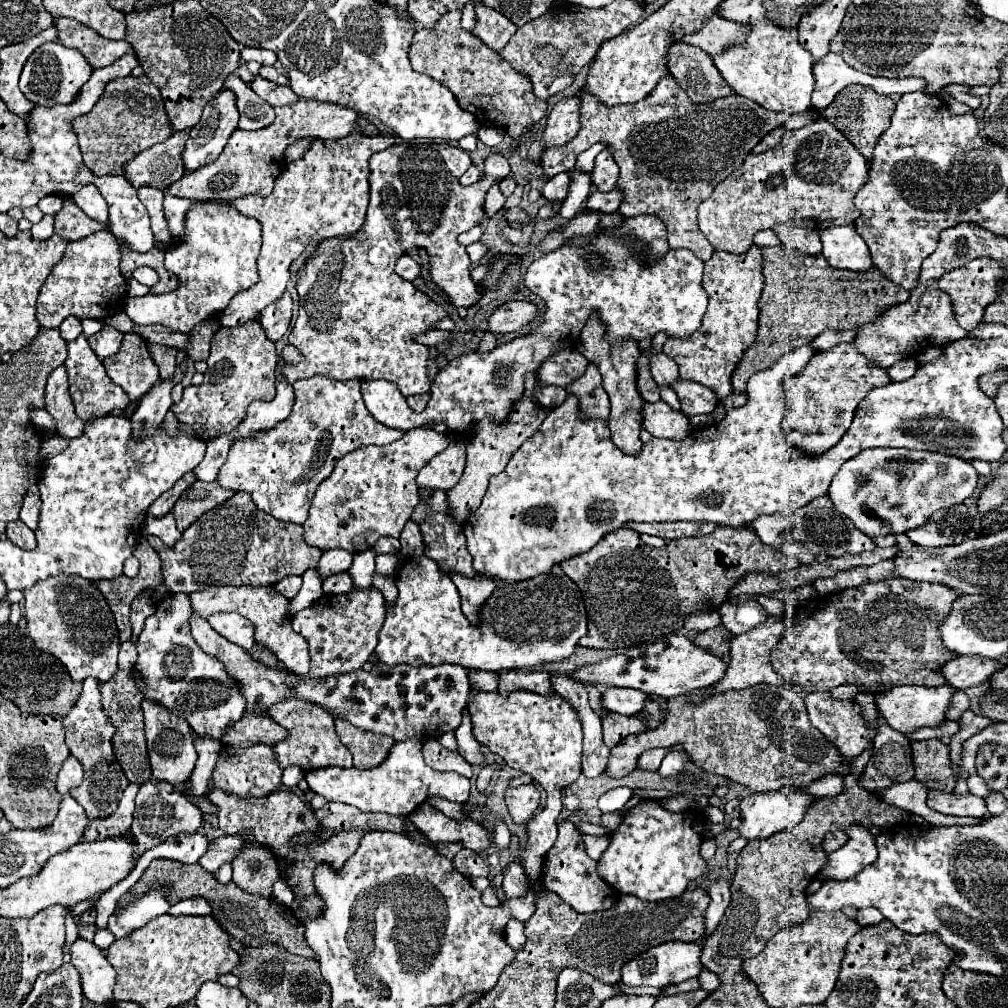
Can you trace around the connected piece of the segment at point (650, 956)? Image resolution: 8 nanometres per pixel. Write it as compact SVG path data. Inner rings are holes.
M669 941L655 945L641 953L639 957L631 959L621 967L621 981L625 985L653 985L653 987L665 987L665 985L675 985L685 979L697 977L703 971L703 965L699 961L701 955L701 945L699 943L683 943L683 941Z

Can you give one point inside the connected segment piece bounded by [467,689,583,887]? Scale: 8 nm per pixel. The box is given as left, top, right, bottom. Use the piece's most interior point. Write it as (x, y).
(541, 736)

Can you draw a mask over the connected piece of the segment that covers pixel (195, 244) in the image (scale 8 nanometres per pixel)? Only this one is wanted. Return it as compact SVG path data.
M201 201L189 207L185 215L185 233L179 245L165 251L165 269L175 273L181 285L163 295L127 297L125 313L139 325L161 323L169 329L189 333L199 321L221 313L231 297L253 287L259 281L257 257L261 247L261 225L227 203Z

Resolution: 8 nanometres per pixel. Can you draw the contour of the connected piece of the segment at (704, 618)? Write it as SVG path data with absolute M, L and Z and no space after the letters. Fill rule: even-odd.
M713 611L713 613L693 613L685 619L683 629L685 631L707 631L711 627L717 627L719 623L721 623L721 619L719 619L717 611Z

